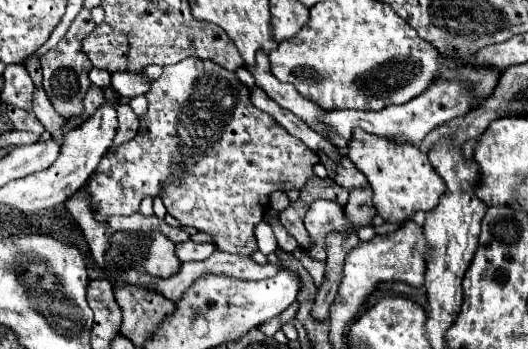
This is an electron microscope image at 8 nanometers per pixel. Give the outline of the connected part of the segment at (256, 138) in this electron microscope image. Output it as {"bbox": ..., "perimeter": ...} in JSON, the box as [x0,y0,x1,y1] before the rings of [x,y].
{"bbox":[84,58,320,256],"perimeter":[[[186,58],[178,64],[164,66],[162,76],[152,82],[146,98],[148,112],[140,120],[134,140],[110,148],[84,186],[96,222],[108,222],[110,216],[136,214],[142,198],[160,196],[168,214],[182,226],[192,226],[214,236],[218,250],[246,256],[256,252],[254,228],[262,222],[268,196],[276,190],[300,190],[314,176],[312,166],[320,162],[318,154],[290,136],[272,116],[254,108],[248,88],[234,72],[218,68],[218,64],[208,60]]]}

